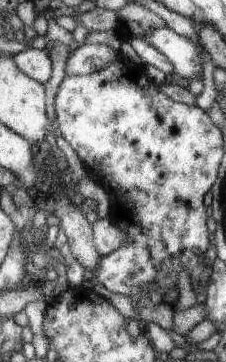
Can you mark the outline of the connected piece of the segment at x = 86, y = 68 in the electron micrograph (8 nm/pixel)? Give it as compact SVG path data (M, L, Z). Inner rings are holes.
M86 44L74 51L71 51L64 72L66 76L89 75L93 72L102 70L109 65L110 62L120 57L121 51L113 50L105 44Z

